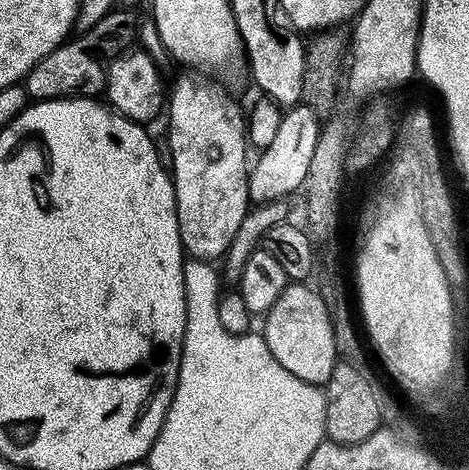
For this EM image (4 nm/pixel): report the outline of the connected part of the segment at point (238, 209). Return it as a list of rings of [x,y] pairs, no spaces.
[[[182,74],[174,84],[174,93],[168,96],[168,112],[170,108],[170,160],[168,156],[168,168],[172,173],[174,182],[174,197],[176,198],[176,210],[178,211],[178,225],[180,226],[180,238],[182,239],[183,249],[195,260],[208,260],[211,262],[225,257],[228,246],[232,246],[232,238],[236,238],[236,230],[240,230],[240,222],[244,222],[246,213],[250,211],[252,203],[249,196],[250,173],[248,162],[246,164],[246,150],[248,151],[247,141],[247,121],[244,119],[244,112],[238,109],[236,103],[224,89],[216,84],[209,84],[209,79],[203,78],[198,74]]]

